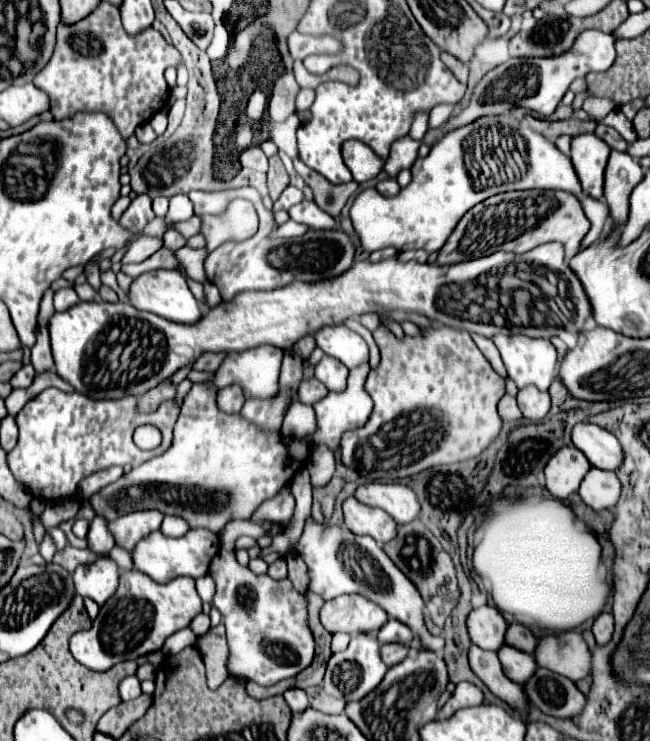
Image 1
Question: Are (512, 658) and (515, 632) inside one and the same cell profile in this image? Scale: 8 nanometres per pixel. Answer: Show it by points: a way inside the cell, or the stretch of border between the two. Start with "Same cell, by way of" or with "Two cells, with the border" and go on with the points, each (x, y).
Two cells, with the border (506, 644), (511, 645), (512, 647), (515, 647), (516, 649), (519, 649), (524, 653), (529, 653), (531, 656), (533, 656)

